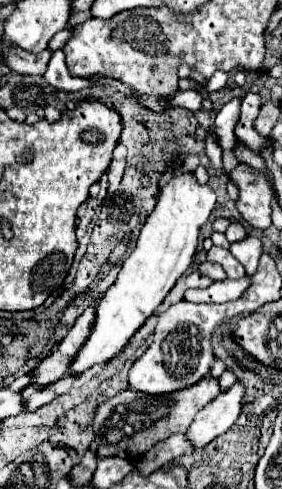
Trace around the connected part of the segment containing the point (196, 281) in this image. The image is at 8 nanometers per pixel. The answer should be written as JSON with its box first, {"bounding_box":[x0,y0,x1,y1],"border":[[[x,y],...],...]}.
{"bounding_box":[184,271,212,287],"border":[[[194,271],[194,273],[186,275],[184,283],[186,283],[186,287],[208,287],[212,283],[212,279],[208,279],[208,277],[200,275],[198,271]]]}

